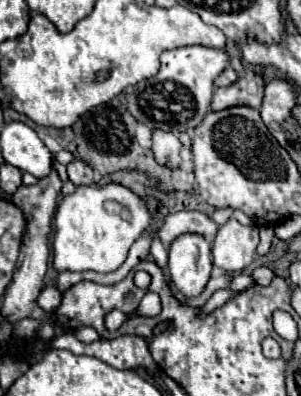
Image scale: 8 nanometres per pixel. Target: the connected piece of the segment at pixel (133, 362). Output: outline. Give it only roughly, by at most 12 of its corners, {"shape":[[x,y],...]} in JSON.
{"shape":[[72,333],[54,349],[92,355],[118,369],[144,367],[158,373],[148,343],[120,335],[82,343]]}

